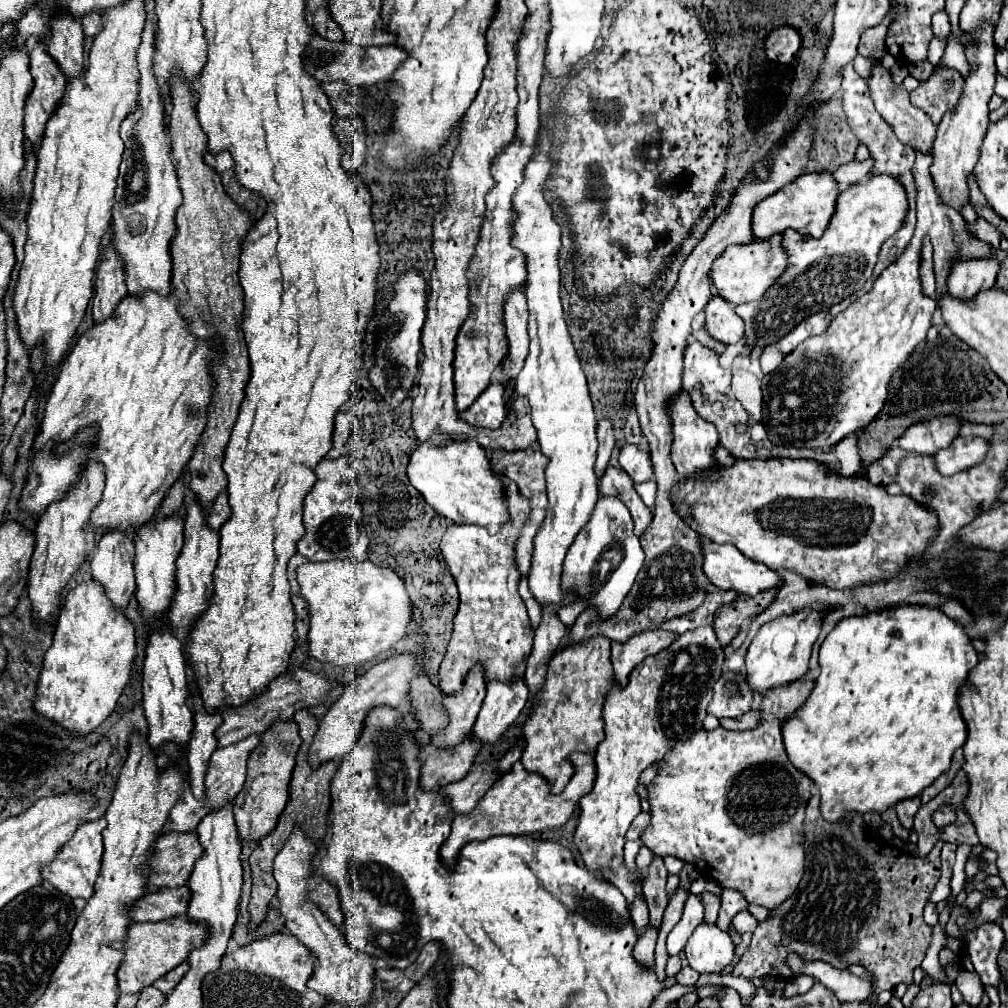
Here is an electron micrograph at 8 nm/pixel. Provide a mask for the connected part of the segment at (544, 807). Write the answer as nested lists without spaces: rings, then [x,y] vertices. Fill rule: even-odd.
[[[594,752],[574,754],[570,756],[570,762],[574,766],[574,774],[560,794],[550,794],[550,782],[544,776],[530,772],[520,762],[516,762],[510,772],[492,784],[492,788],[476,804],[476,810],[470,814],[454,814],[452,832],[440,848],[442,860],[446,860],[446,864],[454,864],[460,848],[472,840],[486,840],[496,834],[534,834],[546,828],[564,826],[578,806],[578,800],[592,790],[596,780]]]

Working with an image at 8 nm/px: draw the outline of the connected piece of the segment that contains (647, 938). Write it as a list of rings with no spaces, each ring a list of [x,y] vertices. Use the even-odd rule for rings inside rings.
[[[652,924],[646,926],[646,932],[640,934],[638,944],[636,944],[636,948],[634,948],[634,958],[636,958],[640,964],[648,966],[648,968],[654,966],[654,946],[656,946],[656,936],[658,936],[658,930],[656,930]]]

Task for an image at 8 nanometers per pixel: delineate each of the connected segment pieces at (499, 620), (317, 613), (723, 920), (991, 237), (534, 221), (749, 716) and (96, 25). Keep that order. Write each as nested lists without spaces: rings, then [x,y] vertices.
[[[500,476],[500,480],[508,502],[510,522],[506,522],[496,536],[490,536],[484,528],[472,524],[450,526],[440,540],[442,556],[460,592],[460,608],[454,618],[454,632],[446,658],[440,666],[440,688],[444,694],[460,690],[464,676],[478,662],[482,662],[486,668],[486,680],[508,682],[526,670],[526,660],[532,652],[534,632],[528,632],[532,626],[526,604],[518,594],[520,574],[516,572],[514,564],[514,544],[522,524],[528,518],[530,504],[524,496],[518,498],[518,494],[512,490],[512,482],[506,476]]]
[[[346,558],[346,560],[332,560],[332,562],[306,562],[302,566],[298,566],[296,570],[296,580],[298,580],[298,594],[306,600],[308,604],[308,612],[310,612],[310,630],[308,630],[308,656],[310,658],[316,658],[318,662],[330,662],[330,664],[336,664],[336,666],[352,666],[352,664],[360,664],[360,662],[368,662],[368,660],[374,660],[378,654],[390,650],[400,638],[404,638],[406,634],[406,628],[410,624],[410,616],[412,616],[412,602],[408,598],[408,592],[404,588],[404,582],[400,580],[400,576],[396,572],[392,572],[390,568],[382,568],[382,566],[376,566],[372,564],[370,560],[364,560],[364,562],[358,562],[356,558]]]
[[[726,888],[722,890],[720,900],[722,900],[722,906],[720,906],[720,914],[718,914],[716,926],[722,928],[724,932],[728,932],[732,916],[738,914],[740,910],[746,910],[748,902],[746,902],[746,898],[738,890],[726,890]]]
[[[978,216],[978,220],[976,220],[974,224],[966,224],[966,228],[970,230],[970,234],[972,234],[974,238],[990,244],[990,248],[998,248],[1002,234],[1000,234],[992,224],[988,224],[986,220],[982,220],[980,216]]]
[[[550,128],[540,132],[536,140],[538,152],[528,160],[524,168],[524,182],[512,196],[512,210],[516,220],[512,224],[510,244],[526,256],[526,298],[528,298],[528,338],[530,348],[522,372],[516,376],[516,392],[528,398],[532,408],[532,422],[538,430],[538,442],[542,454],[550,458],[546,466],[546,490],[548,508],[542,528],[534,536],[534,554],[530,568],[530,590],[540,604],[566,606],[572,604],[572,596],[560,590],[562,560],[574,542],[576,534],[586,526],[598,500],[598,478],[594,474],[596,462],[596,416],[586,386],[586,376],[580,368],[580,358],[572,346],[560,302],[560,226],[554,220],[550,204],[544,200],[544,182],[548,178],[552,156]]]
[[[750,710],[738,718],[720,718],[720,726],[726,730],[750,730],[758,724],[758,712]]]
[[[88,12],[88,14],[82,18],[82,32],[84,32],[84,36],[90,38],[90,36],[98,34],[100,28],[102,28],[102,24],[100,24],[100,18],[98,18],[96,12]]]

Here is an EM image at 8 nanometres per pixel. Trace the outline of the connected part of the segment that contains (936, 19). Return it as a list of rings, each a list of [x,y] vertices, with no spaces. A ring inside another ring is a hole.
[[[944,10],[940,14],[932,16],[932,30],[934,30],[934,36],[940,40],[946,40],[946,36],[950,34],[950,22],[948,22],[948,14]]]

